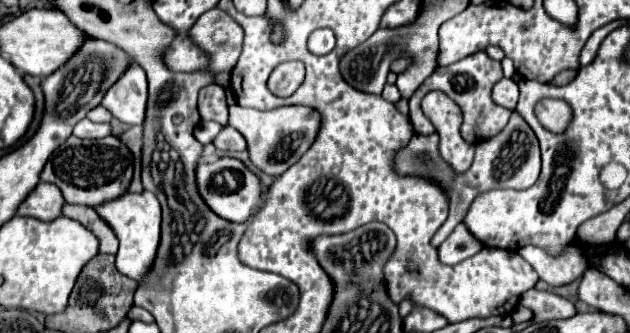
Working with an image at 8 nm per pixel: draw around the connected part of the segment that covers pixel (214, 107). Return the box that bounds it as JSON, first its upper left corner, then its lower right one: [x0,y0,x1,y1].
[198,84,228,124]

